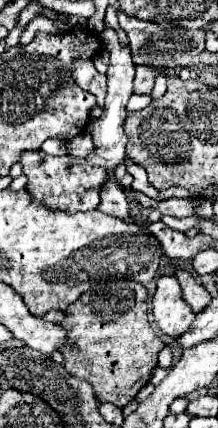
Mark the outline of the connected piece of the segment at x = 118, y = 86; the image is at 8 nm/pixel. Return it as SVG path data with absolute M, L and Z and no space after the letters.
M107 28L101 32L101 42L111 54L111 64L107 70L107 100L103 114L91 122L91 136L95 142L95 148L87 158L75 158L75 156L47 156L43 150L27 150L21 154L23 174L27 176L27 192L31 198L45 204L47 210L53 212L65 212L75 214L81 210L93 210L99 206L99 192L109 176L113 176L115 168L125 162L125 146L127 136L123 132L123 122L127 116L127 100L133 94L133 76L135 66L131 60L131 50L123 48L117 40L115 30Z

